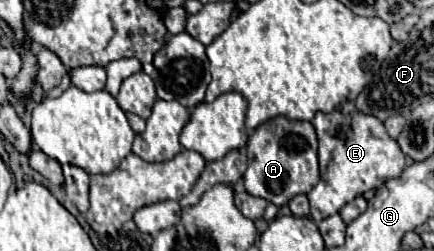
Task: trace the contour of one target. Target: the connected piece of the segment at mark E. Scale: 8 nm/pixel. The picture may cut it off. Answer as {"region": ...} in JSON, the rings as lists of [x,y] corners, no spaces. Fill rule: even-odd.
{"region":[[[338,109],[332,113],[318,113],[312,121],[318,133],[318,159],[320,159],[320,181],[308,193],[310,215],[316,223],[338,213],[342,205],[350,203],[354,197],[378,189],[392,177],[398,177],[404,163],[404,153],[400,145],[386,133],[384,123],[376,117],[364,113],[342,115]]]}

